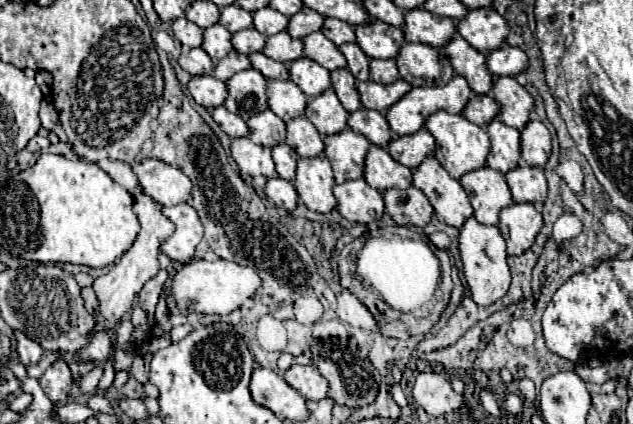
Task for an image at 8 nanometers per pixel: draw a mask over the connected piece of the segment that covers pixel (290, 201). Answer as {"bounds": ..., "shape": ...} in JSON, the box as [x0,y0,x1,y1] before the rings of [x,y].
{"bounds":[265,176,299,212],"shape":[[[273,176],[273,178],[267,180],[265,194],[267,194],[269,200],[273,200],[273,204],[275,204],[277,208],[285,208],[287,212],[295,210],[297,198],[299,198],[293,182],[283,180],[283,178],[279,178],[279,176]]]}

